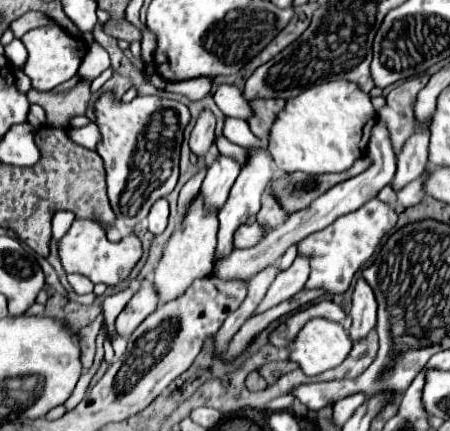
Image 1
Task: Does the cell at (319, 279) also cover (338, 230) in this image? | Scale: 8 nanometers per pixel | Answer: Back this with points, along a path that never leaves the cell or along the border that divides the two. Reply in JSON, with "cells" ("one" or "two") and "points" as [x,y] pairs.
{"cells":"one","points":[[324,276]]}

